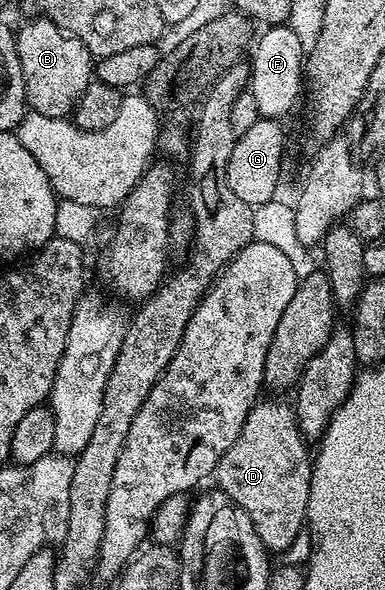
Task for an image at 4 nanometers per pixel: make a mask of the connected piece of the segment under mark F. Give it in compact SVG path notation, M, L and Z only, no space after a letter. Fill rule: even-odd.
M287 24L267 27L263 32L251 47L248 58L250 93L261 117L283 118L295 106L300 88L302 92L306 53L296 33Z

